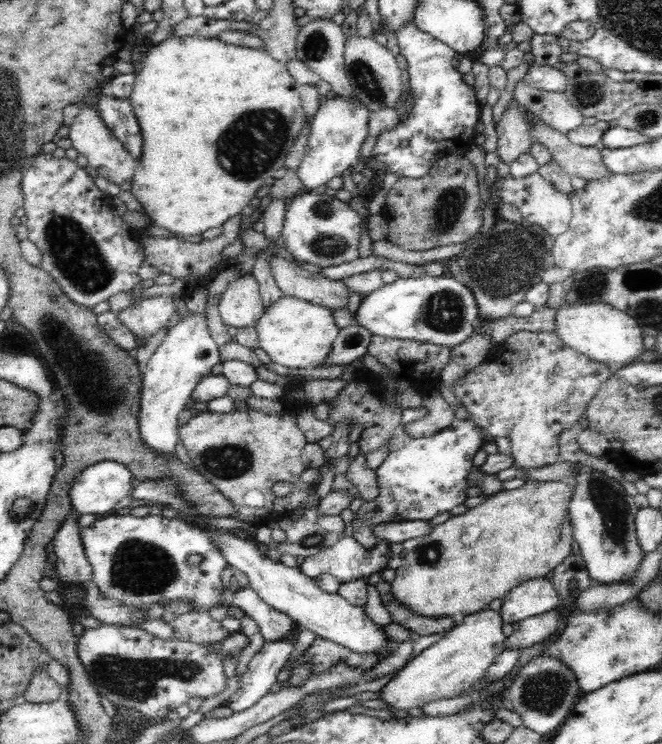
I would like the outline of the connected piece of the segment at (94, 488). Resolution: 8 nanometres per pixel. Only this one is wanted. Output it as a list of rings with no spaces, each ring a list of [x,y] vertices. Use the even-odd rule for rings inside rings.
[[[99,461],[97,464],[87,467],[73,482],[69,494],[71,512],[76,513],[78,517],[82,516],[82,514],[94,514],[101,517],[113,512],[114,506],[133,490],[133,477],[130,469],[118,461]]]

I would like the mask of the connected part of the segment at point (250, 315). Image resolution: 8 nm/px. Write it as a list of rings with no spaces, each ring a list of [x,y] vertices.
[[[248,273],[232,281],[220,296],[218,311],[224,325],[255,327],[264,312],[257,278]]]

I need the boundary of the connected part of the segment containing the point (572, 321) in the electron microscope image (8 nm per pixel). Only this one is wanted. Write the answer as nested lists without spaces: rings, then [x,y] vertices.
[[[571,301],[570,304],[561,304],[558,310],[555,333],[560,335],[566,346],[594,361],[622,367],[633,363],[646,351],[644,332],[638,322],[613,305],[602,304],[601,301]]]

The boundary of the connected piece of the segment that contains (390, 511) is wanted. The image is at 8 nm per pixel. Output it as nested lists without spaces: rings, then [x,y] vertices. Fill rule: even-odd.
[[[422,406],[420,408],[404,408],[402,410],[402,424],[398,424],[394,434],[389,441],[390,454],[386,456],[386,460],[382,462],[379,468],[376,468],[376,476],[378,479],[378,498],[376,498],[376,514],[372,518],[372,523],[379,525],[382,523],[403,523],[413,520],[428,521],[434,518],[436,514],[448,512],[454,506],[460,506],[466,500],[466,488],[468,483],[466,476],[475,469],[472,460],[478,448],[483,448],[484,440],[482,440],[482,429],[473,423],[473,420],[452,420],[452,424],[448,428],[442,429],[426,438],[412,437],[404,431],[406,424],[420,420],[426,416],[427,409]]]

